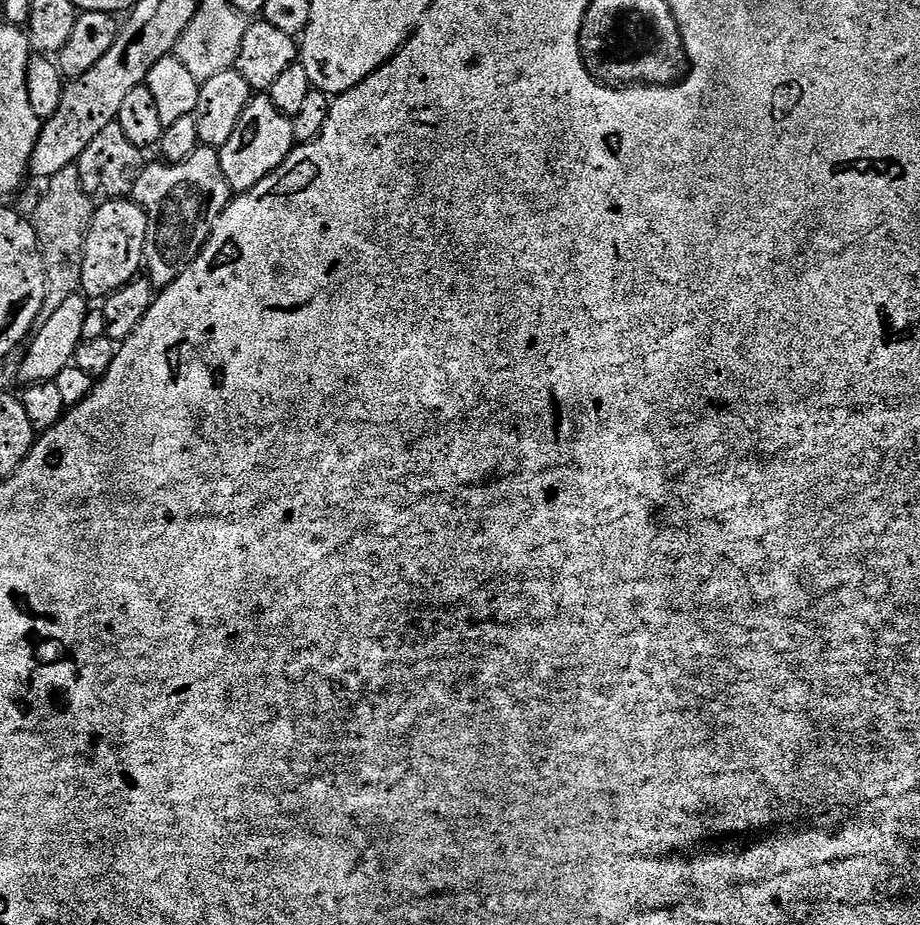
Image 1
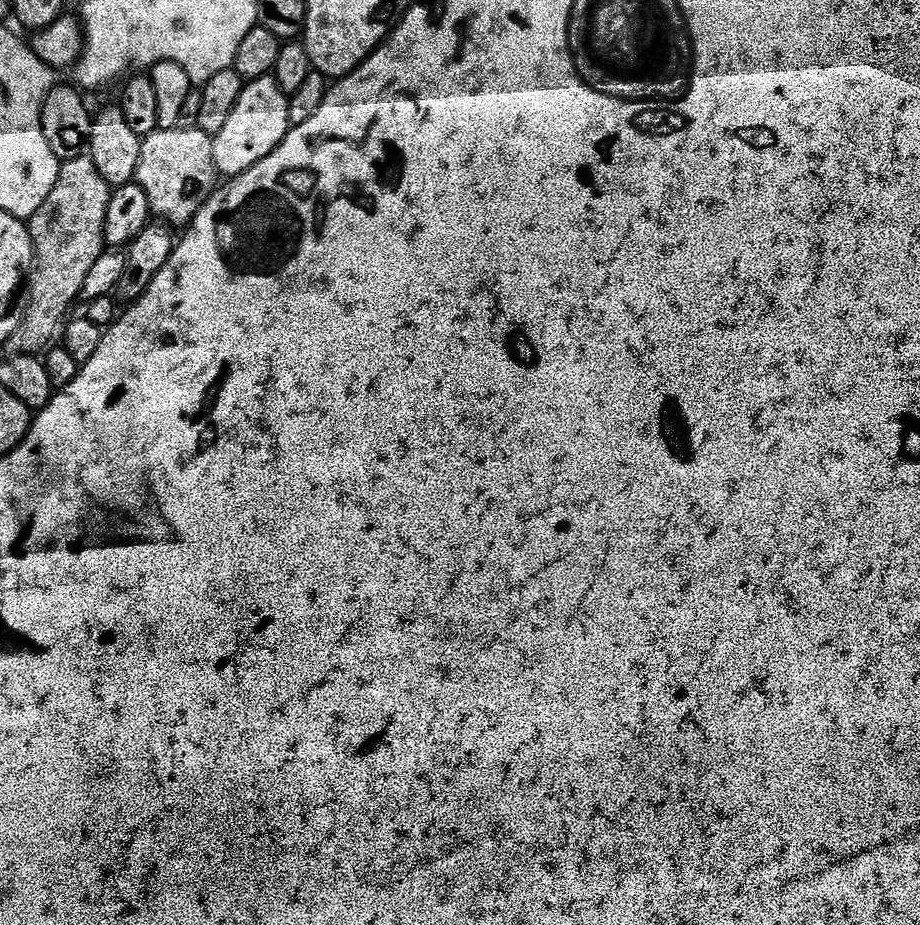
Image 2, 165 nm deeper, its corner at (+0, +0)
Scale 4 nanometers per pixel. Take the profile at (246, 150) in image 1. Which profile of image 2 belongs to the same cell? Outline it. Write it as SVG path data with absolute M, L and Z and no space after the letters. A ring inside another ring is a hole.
M275 79L247 81L240 98L242 102L234 106L226 126L222 126L212 141L217 173L226 178L240 176L262 158L268 157L281 144L292 126L289 122L288 96L280 91Z

